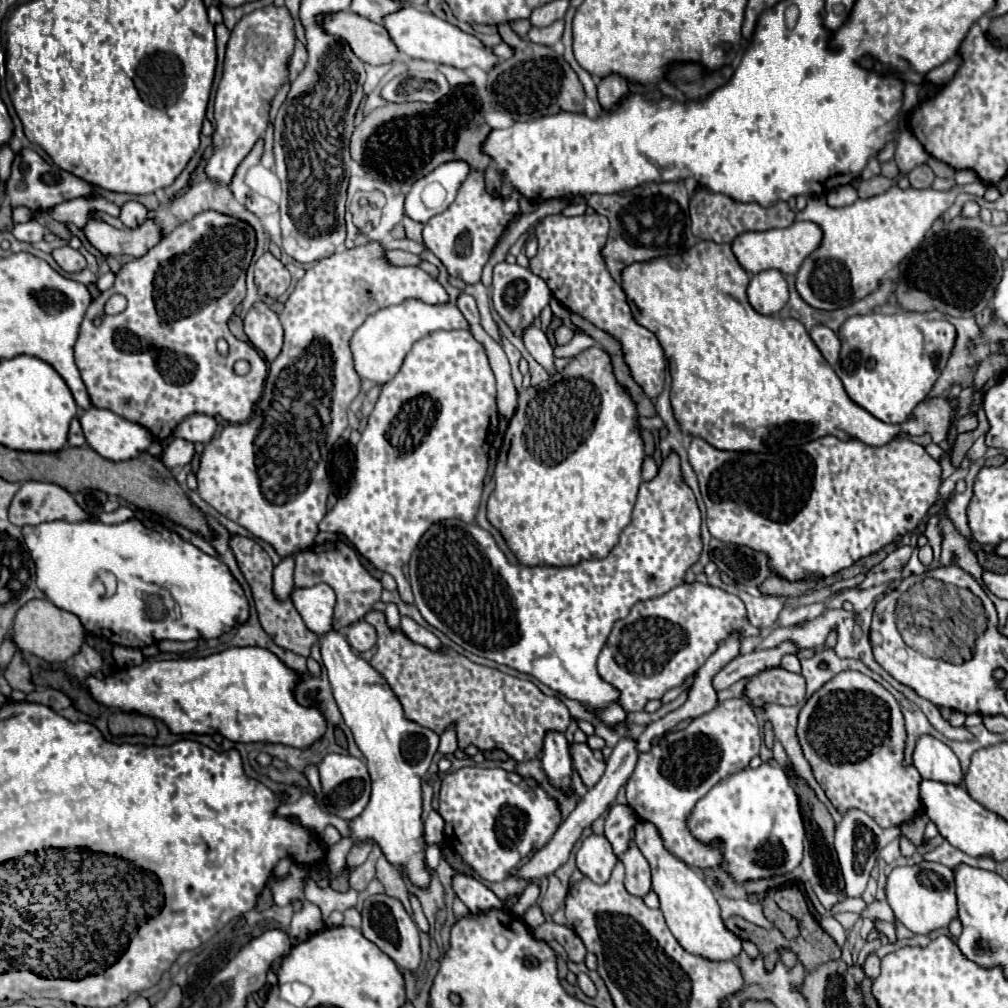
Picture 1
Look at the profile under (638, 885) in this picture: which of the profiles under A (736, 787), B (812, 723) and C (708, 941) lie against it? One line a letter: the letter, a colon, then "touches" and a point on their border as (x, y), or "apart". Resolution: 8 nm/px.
A: apart
B: apart
C: touches (646, 860)

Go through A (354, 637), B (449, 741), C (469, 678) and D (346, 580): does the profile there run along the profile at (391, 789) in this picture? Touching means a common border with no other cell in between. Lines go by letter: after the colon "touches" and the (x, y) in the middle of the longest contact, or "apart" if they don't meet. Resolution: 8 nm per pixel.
A: touches (350, 643)
B: touches (438, 743)
C: touches (400, 701)
D: touches (335, 601)

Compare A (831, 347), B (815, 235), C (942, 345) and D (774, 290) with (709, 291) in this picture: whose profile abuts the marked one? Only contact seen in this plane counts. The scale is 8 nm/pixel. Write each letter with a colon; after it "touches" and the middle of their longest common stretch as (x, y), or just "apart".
A: touches (819, 350)
B: touches (738, 260)
C: touches (868, 410)
D: touches (752, 305)

